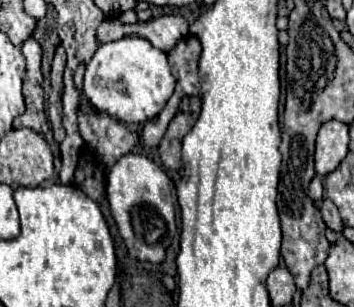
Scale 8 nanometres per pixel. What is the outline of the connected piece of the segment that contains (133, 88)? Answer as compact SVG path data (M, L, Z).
M123 37L101 45L87 65L83 83L83 93L97 111L105 111L125 123L145 123L153 119L173 95L173 89L175 79L167 55L143 37Z

